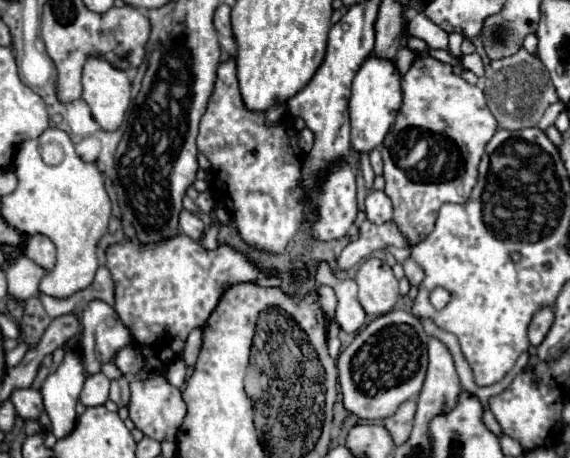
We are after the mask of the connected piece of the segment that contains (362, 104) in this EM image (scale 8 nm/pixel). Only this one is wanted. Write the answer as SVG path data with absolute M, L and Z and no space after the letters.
M374 53L362 63L360 71L356 73L350 97L350 119L352 119L352 147L356 151L370 153L378 145L382 145L384 135L388 133L394 117L402 105L402 75L396 63L382 61L382 57L374 57Z

